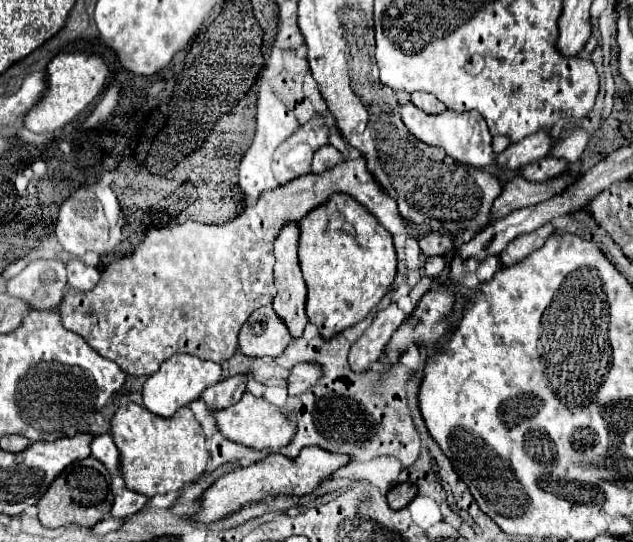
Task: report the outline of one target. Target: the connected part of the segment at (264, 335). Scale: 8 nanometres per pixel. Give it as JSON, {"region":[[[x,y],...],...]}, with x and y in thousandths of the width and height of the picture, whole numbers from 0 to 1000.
{"region":[[[419,563],[390,589],[390,596],[381,603],[378,614],[378,644],[387,655],[397,659],[438,659],[450,648],[450,640],[460,633],[457,607],[444,589],[438,589],[438,577],[428,563]]]}

